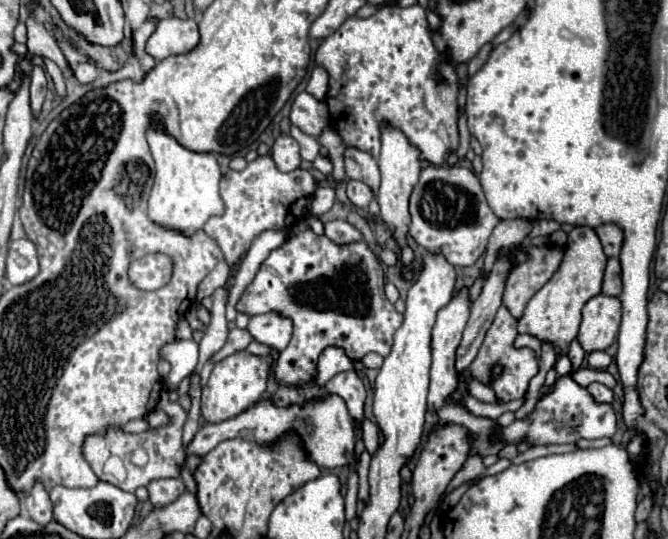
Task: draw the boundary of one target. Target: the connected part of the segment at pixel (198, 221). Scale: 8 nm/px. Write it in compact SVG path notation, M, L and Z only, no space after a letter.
M158 127L148 129L146 137L150 143L152 157L156 161L156 177L148 201L148 217L164 229L180 231L182 235L192 237L204 227L204 223L212 215L224 213L224 201L218 189L222 173L216 163L216 157L192 153L180 147L170 135L164 135L164 131Z

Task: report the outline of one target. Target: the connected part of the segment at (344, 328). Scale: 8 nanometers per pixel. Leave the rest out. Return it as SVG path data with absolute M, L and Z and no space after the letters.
M310 229L286 237L286 241L268 255L252 283L244 289L242 297L238 299L236 311L248 317L274 311L282 317L288 317L294 323L292 339L274 365L276 381L286 385L300 385L312 381L318 375L318 357L326 347L342 347L352 361L362 359L368 353L378 353L386 357L392 347L392 335L404 319L386 299L382 261L364 239L348 245L336 245L326 235L316 235Z

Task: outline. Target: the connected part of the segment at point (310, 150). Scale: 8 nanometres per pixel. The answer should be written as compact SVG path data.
M292 125L292 131L290 131L290 135L298 141L298 145L300 145L300 155L302 155L302 159L306 159L306 161L314 161L314 157L320 153L320 145L318 145L318 141L314 139L314 137L310 137L310 135L304 135L298 127L294 127Z

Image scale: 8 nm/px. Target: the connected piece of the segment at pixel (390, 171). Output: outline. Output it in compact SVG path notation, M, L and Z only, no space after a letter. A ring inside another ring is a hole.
M382 123L380 125L380 133L382 133L382 151L378 157L378 167L380 167L380 175L382 175L382 183L378 189L378 205L380 205L380 215L384 219L384 223L394 229L394 237L398 239L402 251L402 263L408 267L412 261L412 249L406 247L406 231L410 225L410 213L408 213L408 197L412 193L412 187L418 181L420 169L422 169L422 159L420 159L420 151L416 145L410 143L410 139L396 127Z

